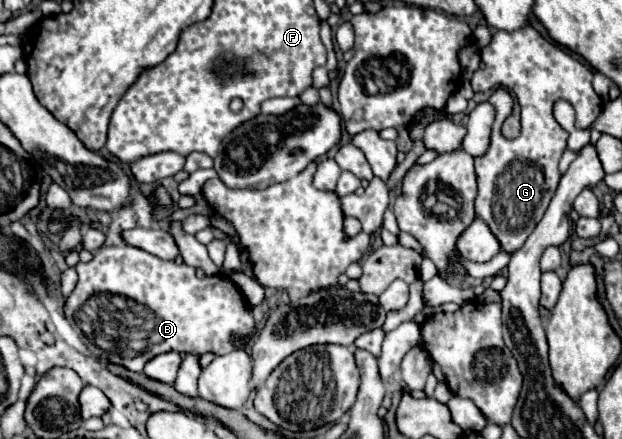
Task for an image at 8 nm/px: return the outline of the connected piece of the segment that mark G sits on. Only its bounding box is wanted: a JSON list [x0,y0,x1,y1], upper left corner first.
[472,26,602,252]

